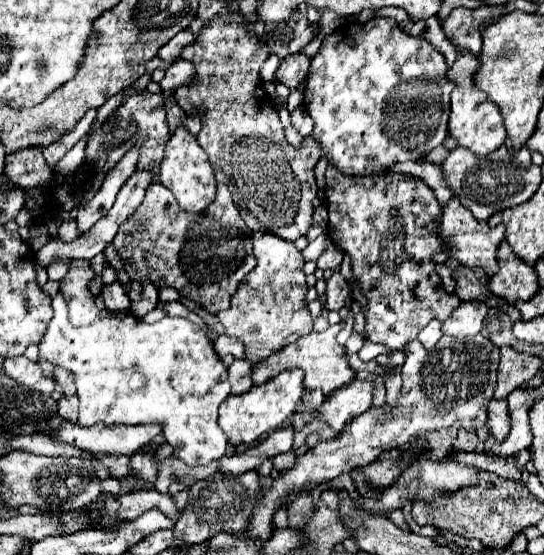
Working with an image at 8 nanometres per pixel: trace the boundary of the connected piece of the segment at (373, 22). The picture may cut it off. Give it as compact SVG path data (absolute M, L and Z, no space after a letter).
M371 18L369 22L349 22L329 34L317 56L311 60L305 84L305 108L315 122L313 138L321 144L323 156L343 174L365 176L389 170L397 162L427 156L447 138L449 94L453 82L447 78L447 62L423 38L403 32L391 18Z

